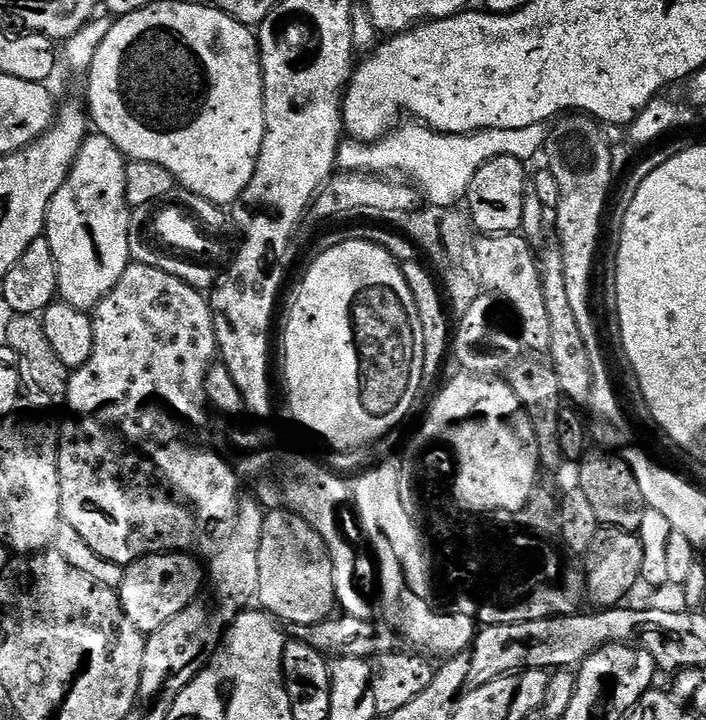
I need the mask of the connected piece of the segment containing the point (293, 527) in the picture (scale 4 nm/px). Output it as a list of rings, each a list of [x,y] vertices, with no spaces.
[[[272,510],[265,515],[262,550],[258,553],[258,604],[269,616],[285,625],[292,624],[291,626],[321,624],[333,615],[337,607],[332,559],[326,550],[324,539],[318,534],[318,530],[314,530],[314,526],[310,526],[310,522],[306,522],[298,514],[287,510]]]

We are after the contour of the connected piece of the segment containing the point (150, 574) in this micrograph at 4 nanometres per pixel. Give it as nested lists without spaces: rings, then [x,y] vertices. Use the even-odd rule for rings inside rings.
[[[155,552],[127,565],[118,589],[126,618],[130,618],[140,632],[151,634],[166,626],[170,618],[182,614],[182,610],[201,595],[206,584],[206,568],[199,562],[195,555],[186,552]]]

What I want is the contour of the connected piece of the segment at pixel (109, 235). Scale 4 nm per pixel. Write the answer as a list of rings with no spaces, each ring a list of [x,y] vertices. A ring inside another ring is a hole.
[[[89,134],[74,158],[66,182],[62,182],[58,194],[54,194],[50,202],[48,217],[44,219],[43,235],[48,237],[50,250],[54,250],[54,262],[58,266],[56,290],[63,303],[85,310],[95,308],[98,302],[102,302],[102,298],[106,298],[106,294],[110,294],[110,290],[114,290],[114,286],[118,286],[118,278],[122,278],[133,259],[133,250],[128,239],[134,212],[126,194],[127,173],[128,164],[118,146],[114,146],[110,138]]]

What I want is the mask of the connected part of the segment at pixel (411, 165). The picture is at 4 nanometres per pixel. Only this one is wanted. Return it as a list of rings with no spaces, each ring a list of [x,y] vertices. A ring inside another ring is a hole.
[[[543,120],[515,130],[483,128],[476,132],[450,134],[434,131],[419,122],[408,123],[412,124],[397,125],[375,141],[363,142],[351,138],[341,141],[337,167],[348,172],[404,174],[406,176],[403,177],[410,179],[429,203],[443,208],[455,207],[467,197],[474,174],[490,158],[510,156],[530,162],[547,147],[554,126],[553,121]]]

